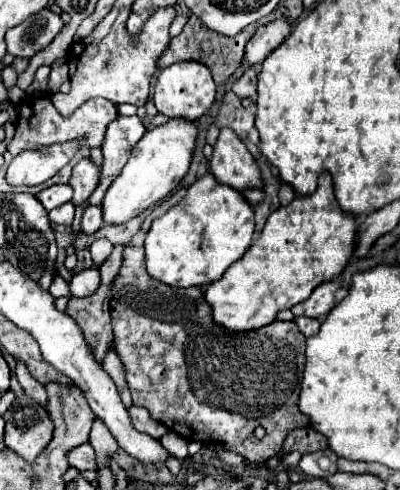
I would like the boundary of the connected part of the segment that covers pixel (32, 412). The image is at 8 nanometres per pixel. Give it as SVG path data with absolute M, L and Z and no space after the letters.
M17 396L15 402L9 406L9 410L3 414L7 426L5 426L5 444L7 448L15 450L21 458L33 462L39 452L49 444L49 440L53 438L53 422L49 420L47 412L43 406L39 406L35 400L31 400L29 396Z

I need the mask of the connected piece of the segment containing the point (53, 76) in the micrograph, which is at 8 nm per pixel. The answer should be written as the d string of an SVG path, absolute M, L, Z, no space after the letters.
M57 60L51 64L51 74L49 74L49 84L47 84L47 92L59 92L59 86L69 78L67 76L67 62L65 60Z

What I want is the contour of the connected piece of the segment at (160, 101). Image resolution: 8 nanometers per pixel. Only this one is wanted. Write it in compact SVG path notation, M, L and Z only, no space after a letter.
M177 62L165 70L159 72L155 90L153 90L153 102L157 106L157 112L165 114L167 118L185 118L189 122L197 122L213 104L215 100L215 82L211 78L211 72L205 70L199 62Z

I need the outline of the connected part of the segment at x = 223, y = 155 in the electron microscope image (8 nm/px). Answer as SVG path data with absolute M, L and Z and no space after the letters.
M221 128L219 132L219 138L213 146L213 156L209 160L209 170L217 182L239 192L247 188L263 188L261 172L253 156L229 128Z

